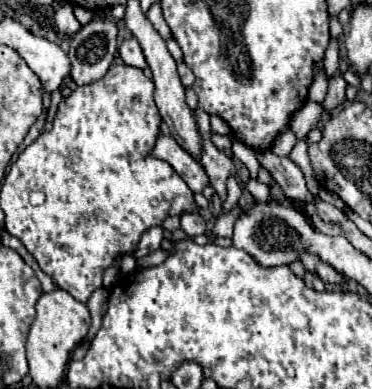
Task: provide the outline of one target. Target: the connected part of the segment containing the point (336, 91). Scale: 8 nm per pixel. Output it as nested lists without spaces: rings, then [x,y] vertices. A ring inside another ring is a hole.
[[[329,80],[329,92],[323,102],[323,108],[335,110],[337,106],[341,106],[345,102],[345,88],[347,88],[345,80]]]

